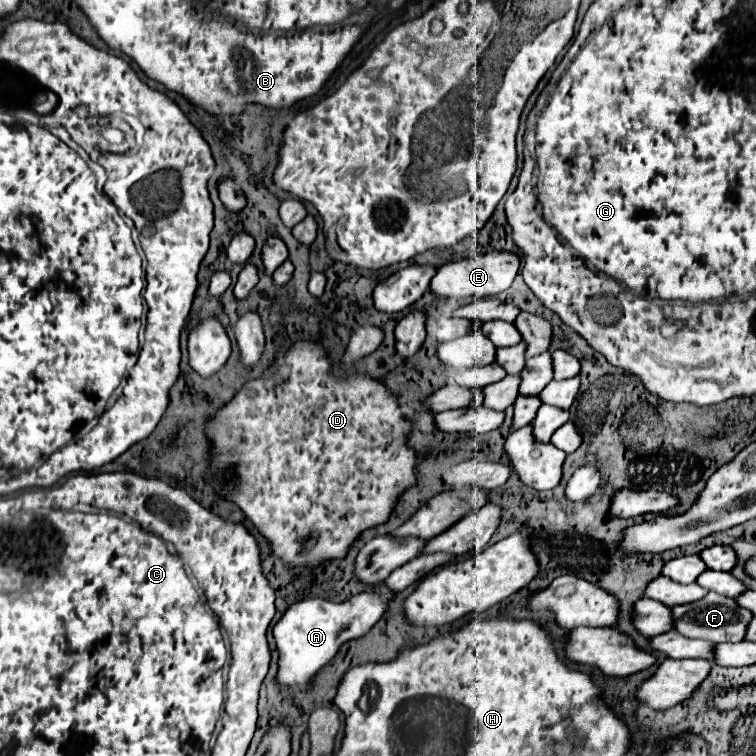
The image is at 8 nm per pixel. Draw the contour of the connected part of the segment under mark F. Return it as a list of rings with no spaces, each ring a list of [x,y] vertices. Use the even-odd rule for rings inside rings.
[[[710,592],[708,596],[704,596],[698,602],[692,604],[682,604],[682,606],[674,606],[674,622],[676,622],[676,630],[688,638],[704,638],[710,640],[714,644],[720,642],[740,642],[746,636],[746,624],[750,624],[750,620],[754,618],[752,612],[748,612],[746,608],[740,608],[736,604],[734,598]]]

